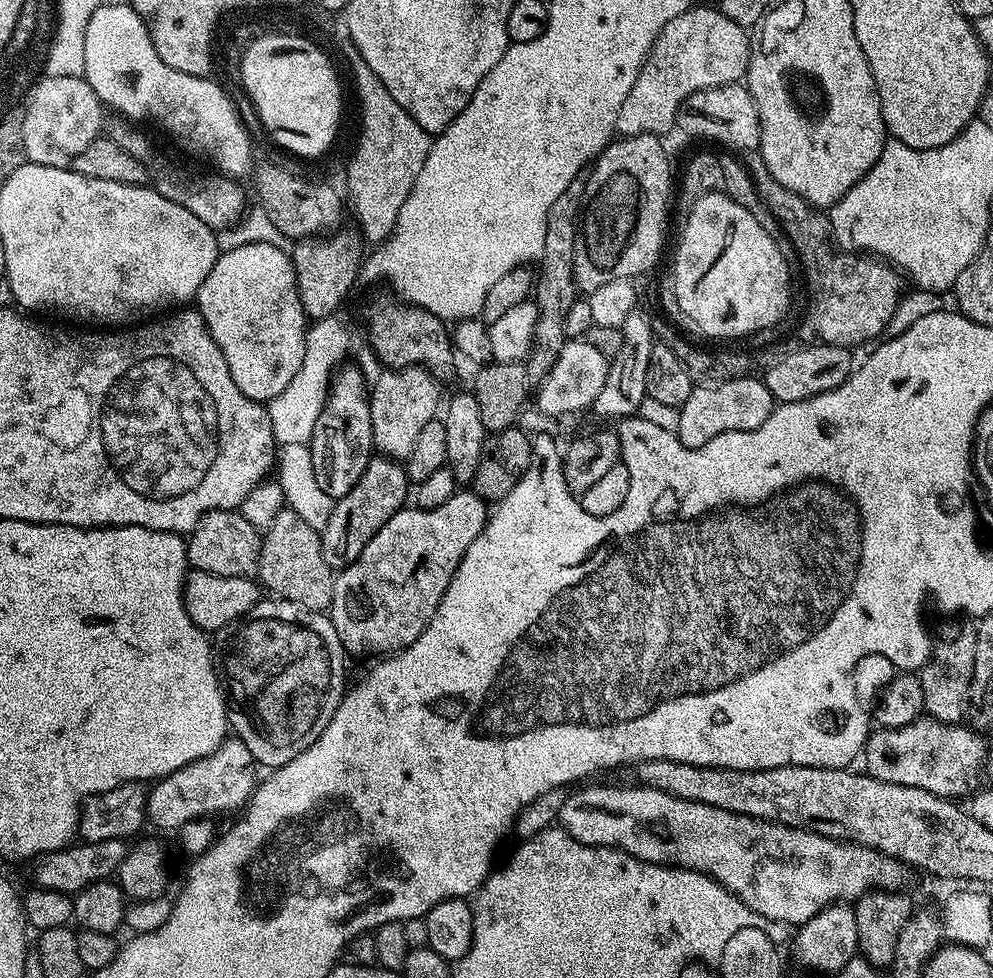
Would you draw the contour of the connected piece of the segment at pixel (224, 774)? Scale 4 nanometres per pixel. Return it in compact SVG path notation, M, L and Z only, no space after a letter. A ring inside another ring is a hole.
M235 736L227 737L213 755L196 759L153 783L145 797L147 819L150 824L173 831L188 820L239 811L255 789L253 769L255 770L254 761L245 744Z

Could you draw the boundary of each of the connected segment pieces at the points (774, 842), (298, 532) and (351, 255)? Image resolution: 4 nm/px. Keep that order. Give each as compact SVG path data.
M580 786L575 790L569 791L568 797L566 798L566 802L560 808L560 815L558 817L559 827L563 828L565 832L568 832L577 840L578 842L582 842L583 844L592 844L595 848L619 848L620 851L625 852L626 854L630 854L634 858L638 858L639 860L645 860L646 862L650 862L651 864L663 864L665 866L675 866L677 868L688 868L692 872L704 872L707 876L712 877L713 880L716 880L725 888L726 890L730 890L730 894L734 894L736 897L740 899L743 904L746 906L750 906L750 910L754 910L758 914L762 914L768 920L774 920L780 925L789 926L799 926L801 924L805 924L807 920L810 918L814 918L814 914L818 914L824 908L829 908L831 904L838 904L841 902L855 902L860 899L861 896L865 896L867 892L873 890L900 890L905 887L904 879L907 878L909 869L905 867L900 861L896 860L893 856L888 856L884 852L880 852L878 849L868 848L865 844L854 844L851 842L845 842L842 840L831 840L829 836L823 836L822 834L818 834L817 832L811 832L808 828L792 828L789 824L776 824L772 820L759 820L758 818L754 818L753 816L743 816L742 814L738 814L737 812L731 812L730 810L722 810L718 806L710 806L709 804L703 804L702 802L694 802L693 800L687 800L686 798L678 798L674 794L666 794L662 790L654 790L653 788L646 788L643 786L631 786L632 788L584 788L588 786Z
M287 506L270 522L260 541L258 580L273 597L289 600L311 612L331 609L334 598L334 570L322 558L320 533Z
M340 231L293 243L290 248L292 265L296 271L296 289L300 292L305 317L312 322L327 321L335 317L335 312L347 298L348 291L358 284L362 257L366 252L366 248L363 248L365 245L359 231Z

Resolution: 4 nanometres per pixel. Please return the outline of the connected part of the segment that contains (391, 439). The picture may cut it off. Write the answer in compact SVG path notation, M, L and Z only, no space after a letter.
M419 366L384 370L381 373L376 385L371 385L368 402L372 442L377 453L397 462L404 462L407 461L410 450L414 450L414 442L422 431L422 426L437 419L438 409L441 407L440 388L436 385L439 383L427 368Z

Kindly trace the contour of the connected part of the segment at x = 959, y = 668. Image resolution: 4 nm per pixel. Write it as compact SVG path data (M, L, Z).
M964 622L960 629L949 640L935 645L932 656L919 669L918 675L922 682L922 698L925 713L933 720L944 724L959 724L965 718L964 708L969 707L972 694L972 675L974 674L974 650L976 649L977 625Z

